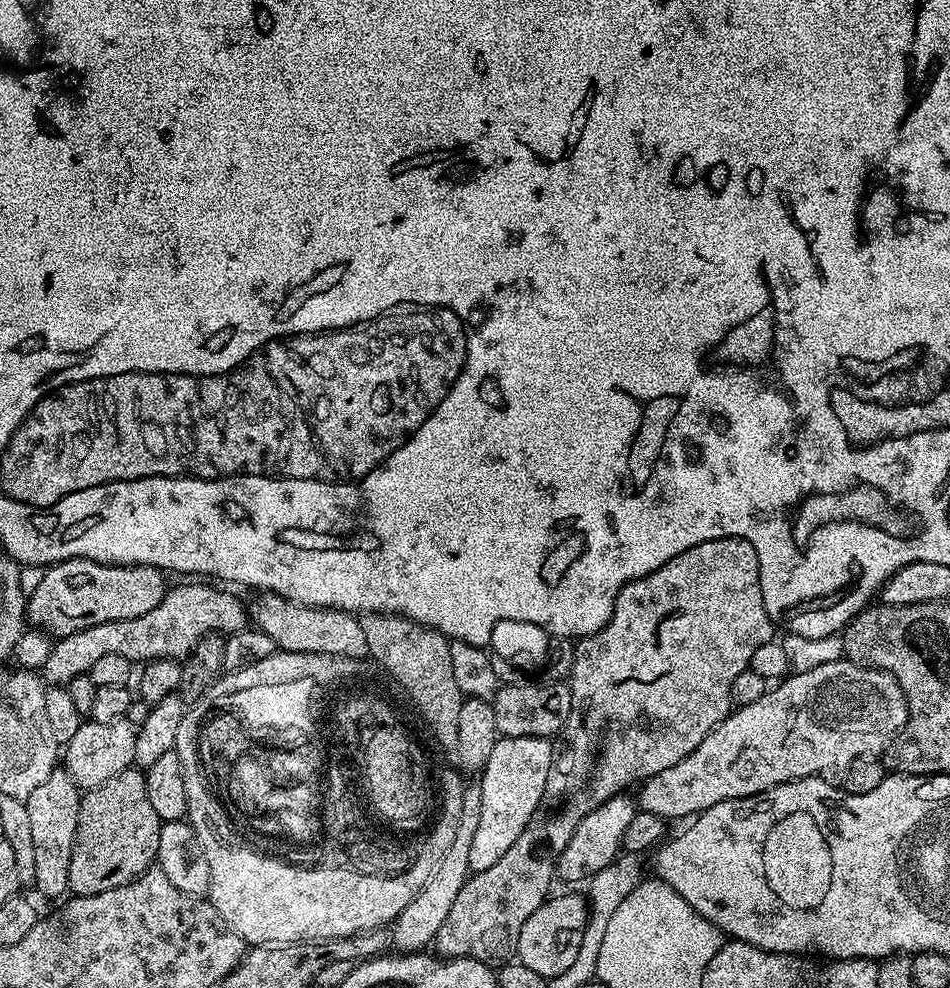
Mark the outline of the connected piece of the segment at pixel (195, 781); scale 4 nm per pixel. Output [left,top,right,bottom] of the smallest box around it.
[174,650,465,945]

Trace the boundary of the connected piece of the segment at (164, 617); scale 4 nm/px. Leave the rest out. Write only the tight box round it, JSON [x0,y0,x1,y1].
[42,582,250,686]

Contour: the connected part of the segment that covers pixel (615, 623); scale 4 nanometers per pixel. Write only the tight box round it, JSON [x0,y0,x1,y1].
[434,536,774,966]

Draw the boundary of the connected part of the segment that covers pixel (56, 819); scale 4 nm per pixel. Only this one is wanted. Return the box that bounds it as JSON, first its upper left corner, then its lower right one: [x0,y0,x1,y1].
[26,766,81,896]

